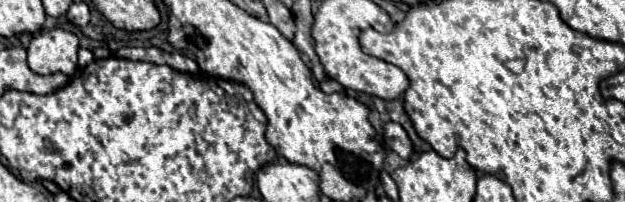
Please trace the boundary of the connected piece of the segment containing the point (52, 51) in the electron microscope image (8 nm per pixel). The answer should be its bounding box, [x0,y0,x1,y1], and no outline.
[28,28,80,76]

